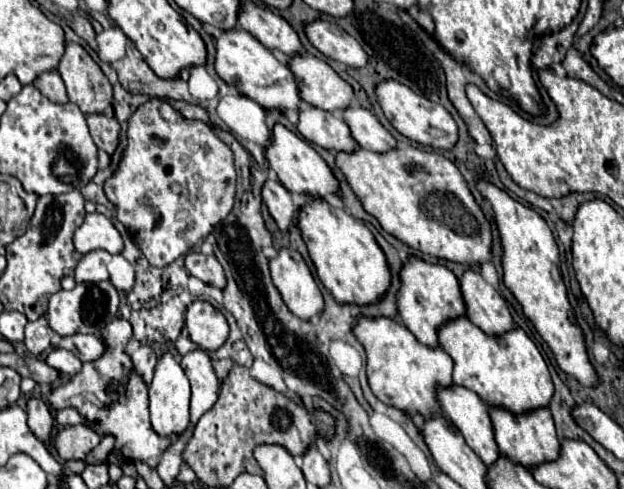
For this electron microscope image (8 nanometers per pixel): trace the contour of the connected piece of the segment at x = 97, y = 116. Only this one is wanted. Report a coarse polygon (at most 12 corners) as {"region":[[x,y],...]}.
{"region":[[87,113],[97,147],[113,155],[119,123],[111,113]]}

